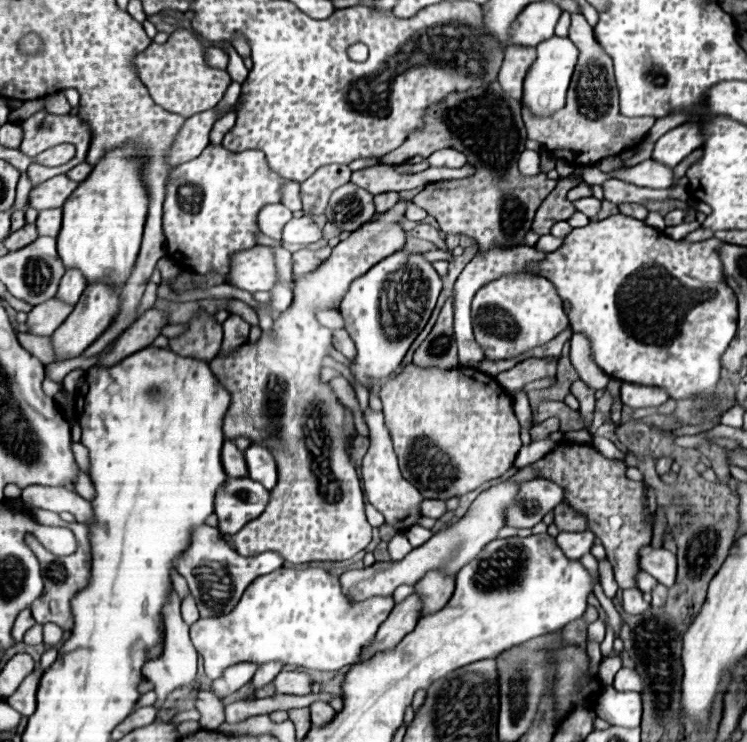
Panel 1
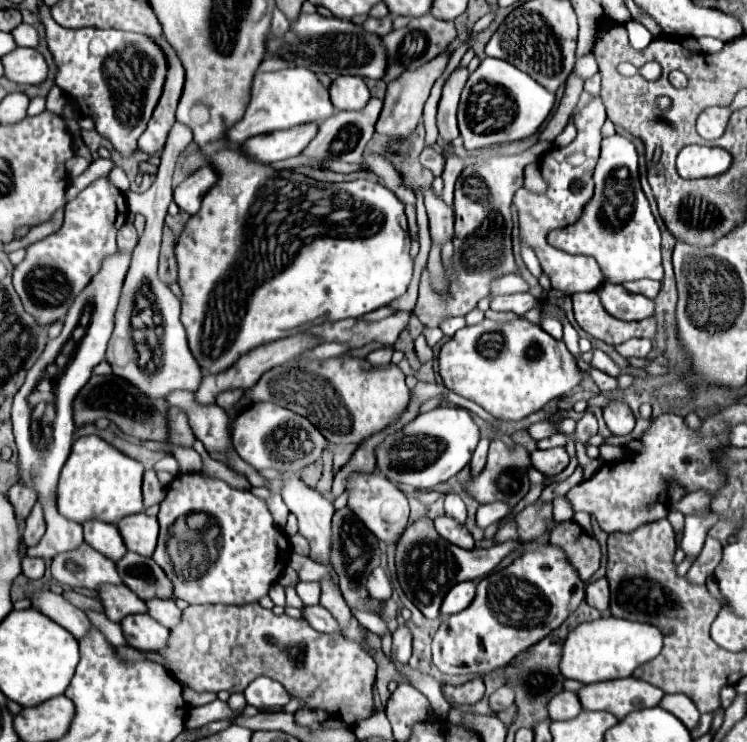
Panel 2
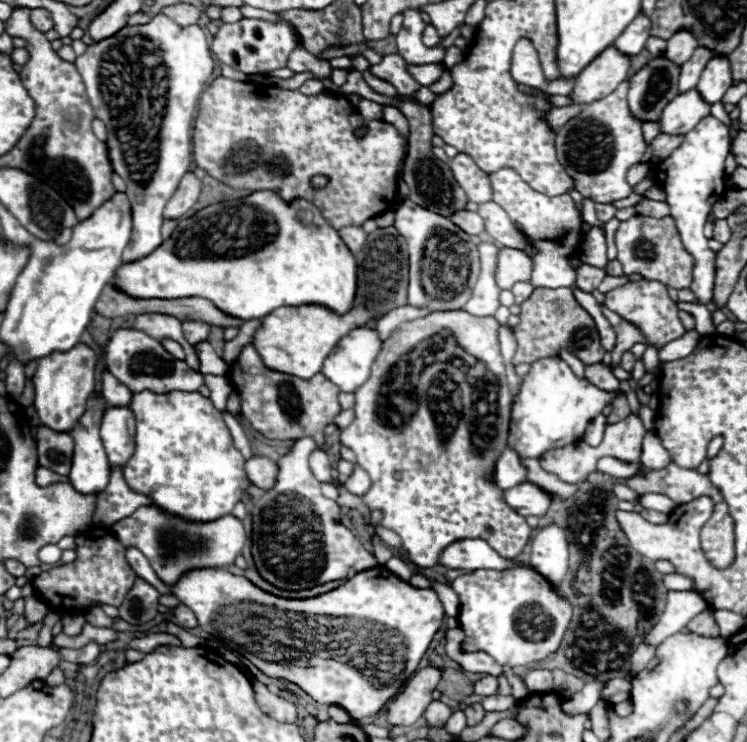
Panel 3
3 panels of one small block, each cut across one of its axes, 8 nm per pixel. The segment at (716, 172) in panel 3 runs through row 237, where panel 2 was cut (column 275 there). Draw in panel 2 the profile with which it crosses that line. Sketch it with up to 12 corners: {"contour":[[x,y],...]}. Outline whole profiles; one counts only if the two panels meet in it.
{"contour":[[264,676],[244,690],[256,708],[285,706],[291,700],[280,682]]}

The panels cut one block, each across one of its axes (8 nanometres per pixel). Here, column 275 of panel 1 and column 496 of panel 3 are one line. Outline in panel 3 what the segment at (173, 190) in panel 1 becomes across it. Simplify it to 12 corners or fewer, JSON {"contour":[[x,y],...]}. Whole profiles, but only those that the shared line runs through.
{"contour":[[490,174],[494,202],[528,238],[534,288],[570,288],[584,238],[574,200]]}

